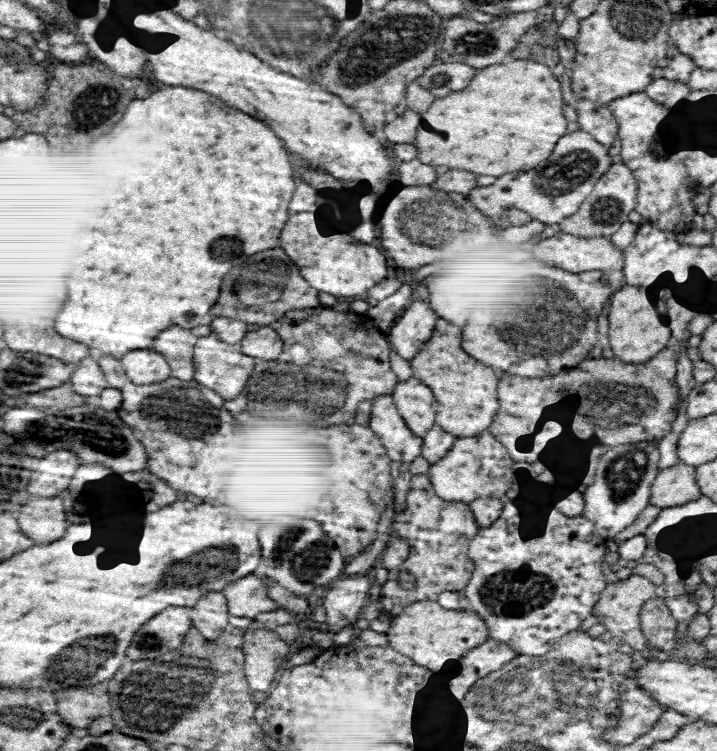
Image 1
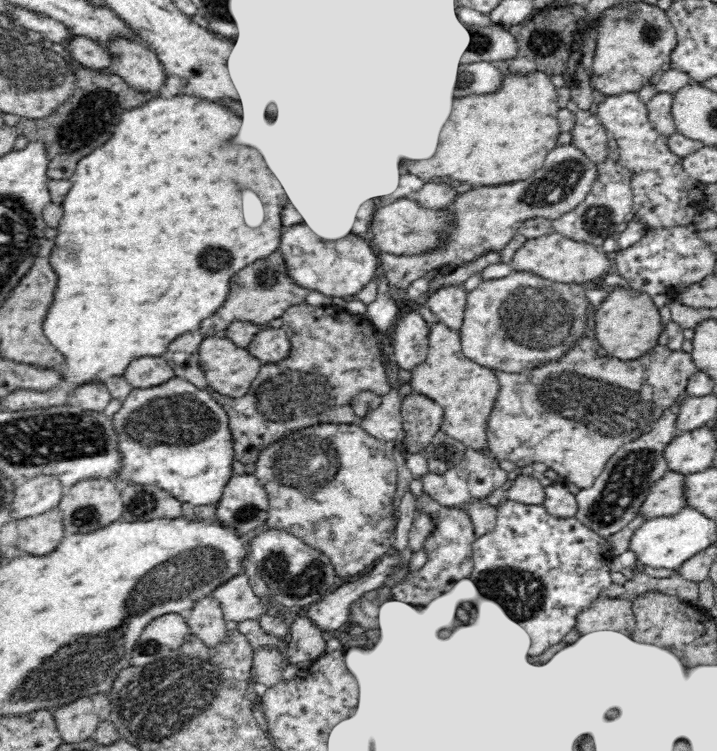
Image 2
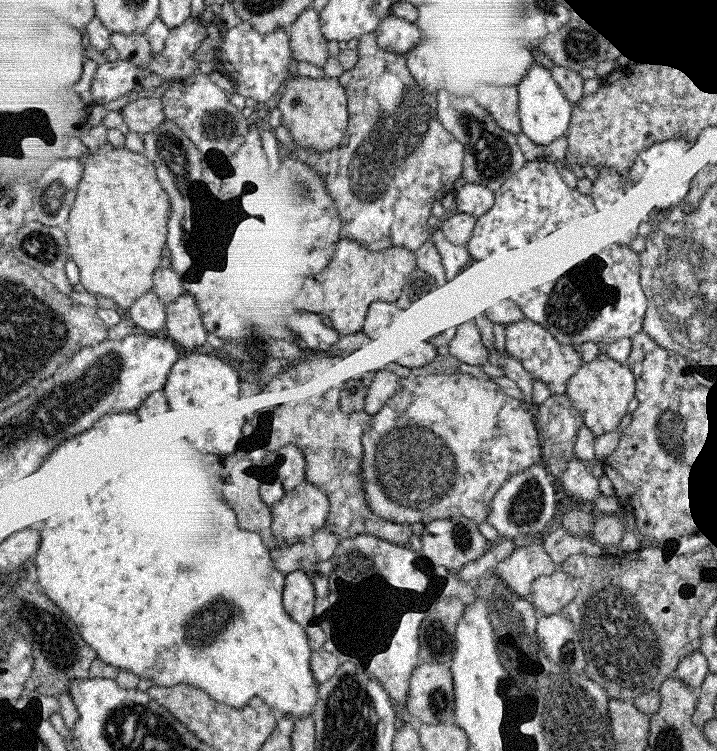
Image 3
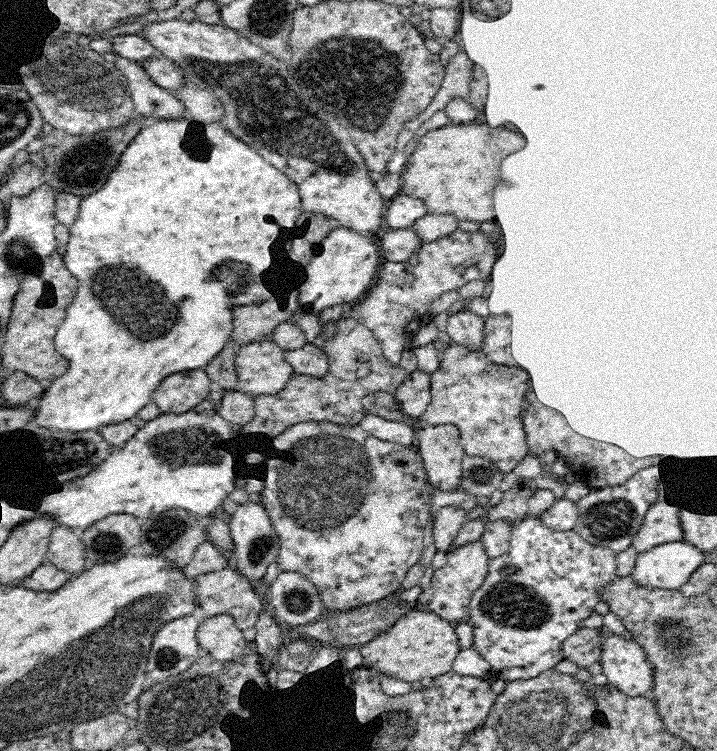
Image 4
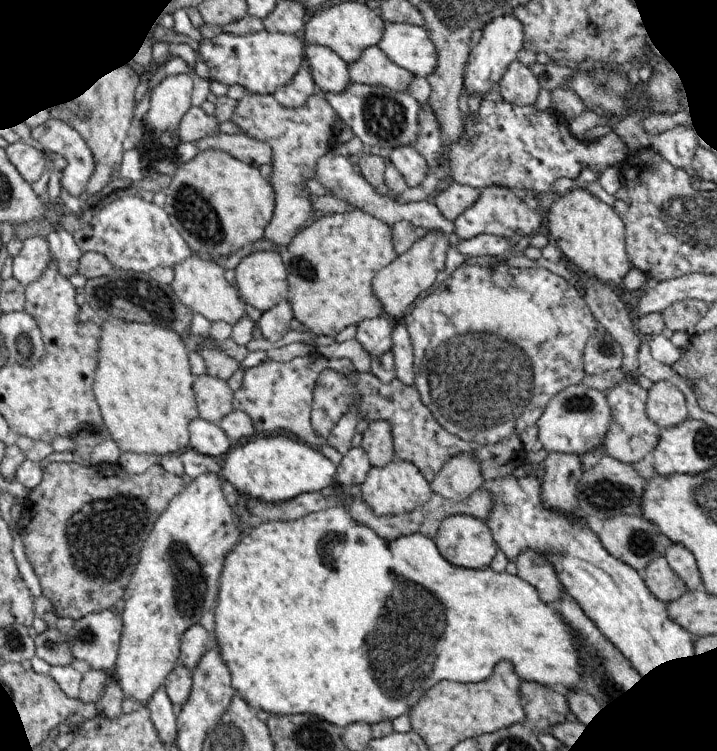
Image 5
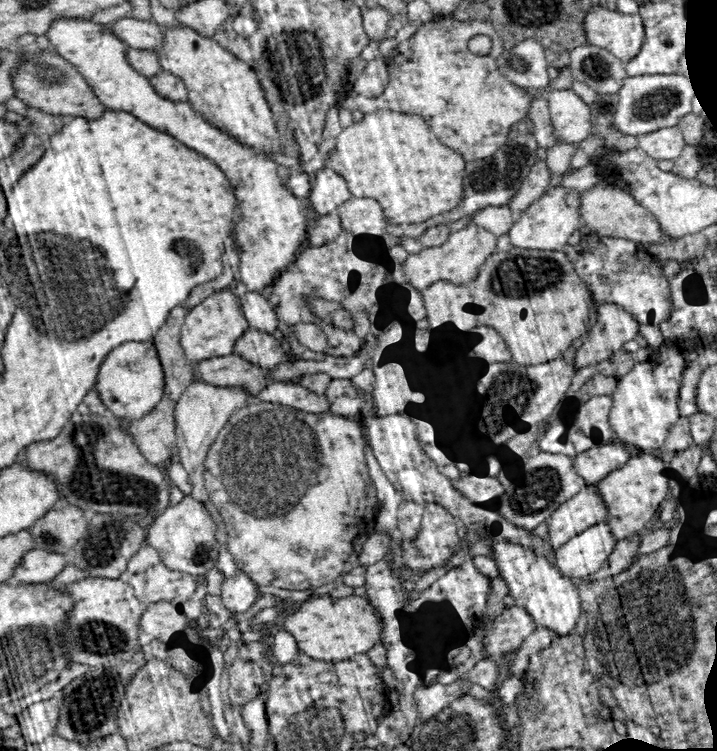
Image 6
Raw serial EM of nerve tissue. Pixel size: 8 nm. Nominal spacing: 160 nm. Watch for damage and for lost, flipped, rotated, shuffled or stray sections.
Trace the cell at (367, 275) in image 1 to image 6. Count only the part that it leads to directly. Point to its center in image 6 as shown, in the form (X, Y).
(276, 231)

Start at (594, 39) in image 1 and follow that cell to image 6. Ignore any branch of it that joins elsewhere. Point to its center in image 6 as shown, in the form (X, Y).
(622, 34)

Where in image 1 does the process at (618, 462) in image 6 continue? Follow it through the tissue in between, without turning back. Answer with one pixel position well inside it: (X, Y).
(704, 440)

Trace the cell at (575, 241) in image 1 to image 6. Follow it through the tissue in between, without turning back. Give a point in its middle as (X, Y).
(458, 261)

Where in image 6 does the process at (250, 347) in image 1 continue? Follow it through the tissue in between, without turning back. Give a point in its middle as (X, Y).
(260, 349)

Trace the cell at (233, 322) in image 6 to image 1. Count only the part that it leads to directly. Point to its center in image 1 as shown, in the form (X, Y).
(223, 367)

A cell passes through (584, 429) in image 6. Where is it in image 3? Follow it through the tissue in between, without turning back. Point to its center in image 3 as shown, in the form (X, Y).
(426, 62)

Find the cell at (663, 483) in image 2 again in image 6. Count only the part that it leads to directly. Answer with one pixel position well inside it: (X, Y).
(587, 510)

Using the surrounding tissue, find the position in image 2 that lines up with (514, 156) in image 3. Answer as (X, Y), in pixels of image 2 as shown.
(603, 531)

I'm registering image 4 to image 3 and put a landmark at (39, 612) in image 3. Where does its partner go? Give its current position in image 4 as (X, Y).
(124, 124)

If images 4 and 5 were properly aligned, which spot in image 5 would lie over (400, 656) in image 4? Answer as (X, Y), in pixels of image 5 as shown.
(594, 233)

